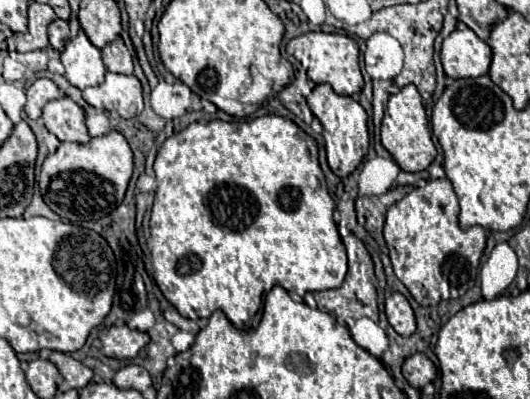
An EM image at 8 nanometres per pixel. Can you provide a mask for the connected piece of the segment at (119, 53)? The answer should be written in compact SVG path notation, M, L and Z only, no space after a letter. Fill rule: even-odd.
M121 37L105 46L105 49L103 49L103 63L113 73L133 75L133 57L127 51Z

